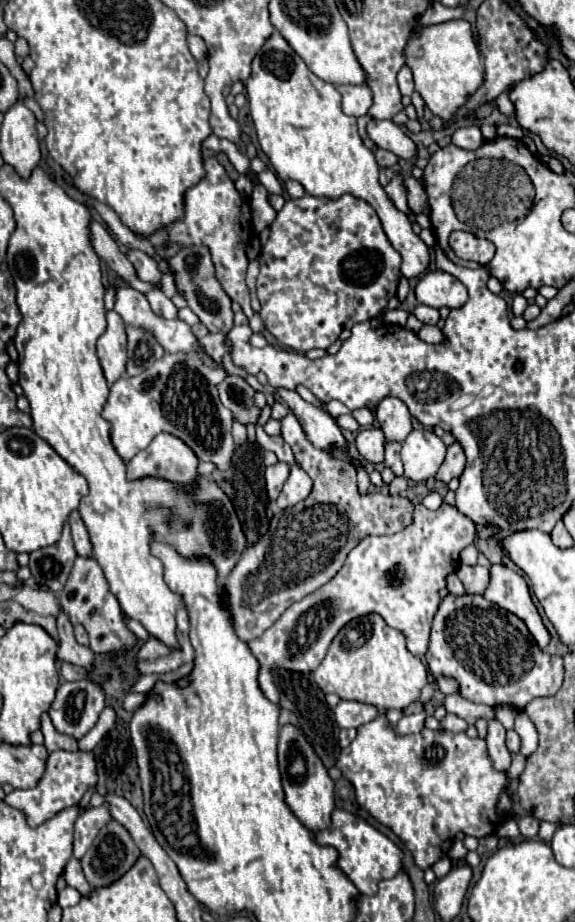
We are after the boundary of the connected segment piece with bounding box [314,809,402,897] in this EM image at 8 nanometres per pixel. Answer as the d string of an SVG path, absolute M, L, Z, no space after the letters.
M334 809L330 827L316 831L314 839L316 843L326 843L338 851L336 865L354 883L358 895L376 895L378 881L392 879L402 869L402 851L378 829L344 809Z

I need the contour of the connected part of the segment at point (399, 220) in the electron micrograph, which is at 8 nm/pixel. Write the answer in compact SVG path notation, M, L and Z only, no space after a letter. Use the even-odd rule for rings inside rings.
M274 31L256 53L252 73L246 81L246 95L258 143L282 181L294 179L302 183L308 195L316 197L338 199L348 193L368 201L376 209L388 241L402 255L402 275L412 279L428 271L432 261L430 249L380 187L380 167L374 153L362 145L356 117L342 111L336 87L316 77L278 31Z

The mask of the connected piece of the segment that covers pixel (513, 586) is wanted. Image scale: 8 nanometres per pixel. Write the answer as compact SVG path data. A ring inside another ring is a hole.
M492 565L490 567L490 583L484 591L484 597L492 603L496 603L498 607L518 615L528 631L532 633L532 637L536 639L538 647L546 647L550 641L550 635L546 631L546 627L542 625L542 619L530 599L530 589L528 583L524 581L522 575L514 573L512 569L508 569L506 565Z

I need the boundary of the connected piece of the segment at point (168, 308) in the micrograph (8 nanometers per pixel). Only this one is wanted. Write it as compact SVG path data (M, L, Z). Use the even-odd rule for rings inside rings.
M150 291L146 295L146 299L150 301L150 307L156 315L164 317L164 319L178 319L178 307L162 293L162 291Z

